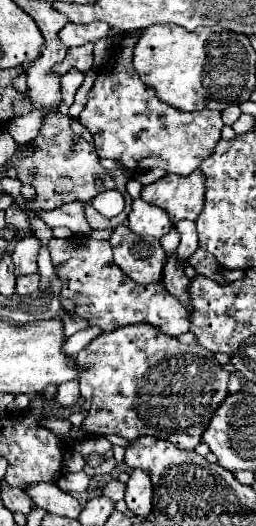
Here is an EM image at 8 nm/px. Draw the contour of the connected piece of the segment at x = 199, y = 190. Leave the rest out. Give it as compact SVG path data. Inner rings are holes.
M191 172L189 176L167 174L165 178L141 188L141 198L167 210L171 222L197 220L203 210L203 184L201 172Z

